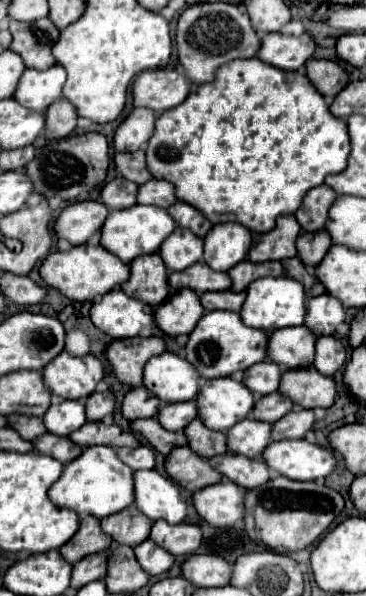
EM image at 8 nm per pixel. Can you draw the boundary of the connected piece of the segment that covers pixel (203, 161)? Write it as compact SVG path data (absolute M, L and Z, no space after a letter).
M255 56L227 62L217 70L213 82L197 86L185 102L165 110L157 118L155 134L149 140L147 164L153 178L175 184L177 198L201 210L213 224L233 220L251 232L263 234L275 228L279 216L295 214L307 190L321 186L325 176L347 168L349 142L345 120L329 112L325 98L303 72L285 72Z

